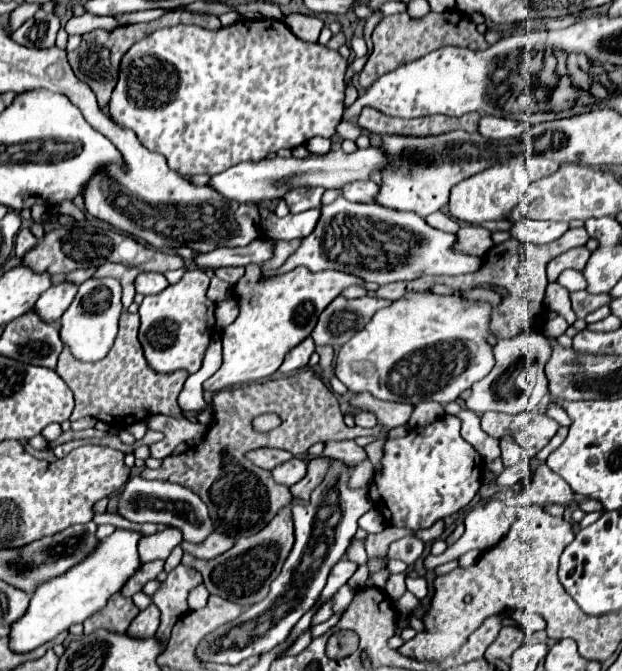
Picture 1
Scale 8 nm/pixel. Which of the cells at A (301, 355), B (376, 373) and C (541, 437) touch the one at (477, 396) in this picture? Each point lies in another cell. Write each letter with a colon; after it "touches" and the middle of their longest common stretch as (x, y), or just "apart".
A: apart
B: touches (489, 371)
C: touches (499, 413)

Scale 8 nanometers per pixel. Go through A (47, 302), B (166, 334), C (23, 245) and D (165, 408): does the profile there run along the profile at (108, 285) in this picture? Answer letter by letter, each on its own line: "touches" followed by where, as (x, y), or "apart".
A: touches (69, 305)
B: apart
C: apart
D: touches (108, 350)

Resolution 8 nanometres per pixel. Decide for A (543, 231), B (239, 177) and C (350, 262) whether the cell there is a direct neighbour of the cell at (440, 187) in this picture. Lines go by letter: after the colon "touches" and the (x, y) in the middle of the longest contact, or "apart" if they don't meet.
A: apart
B: touches (385, 157)
C: touches (399, 210)

